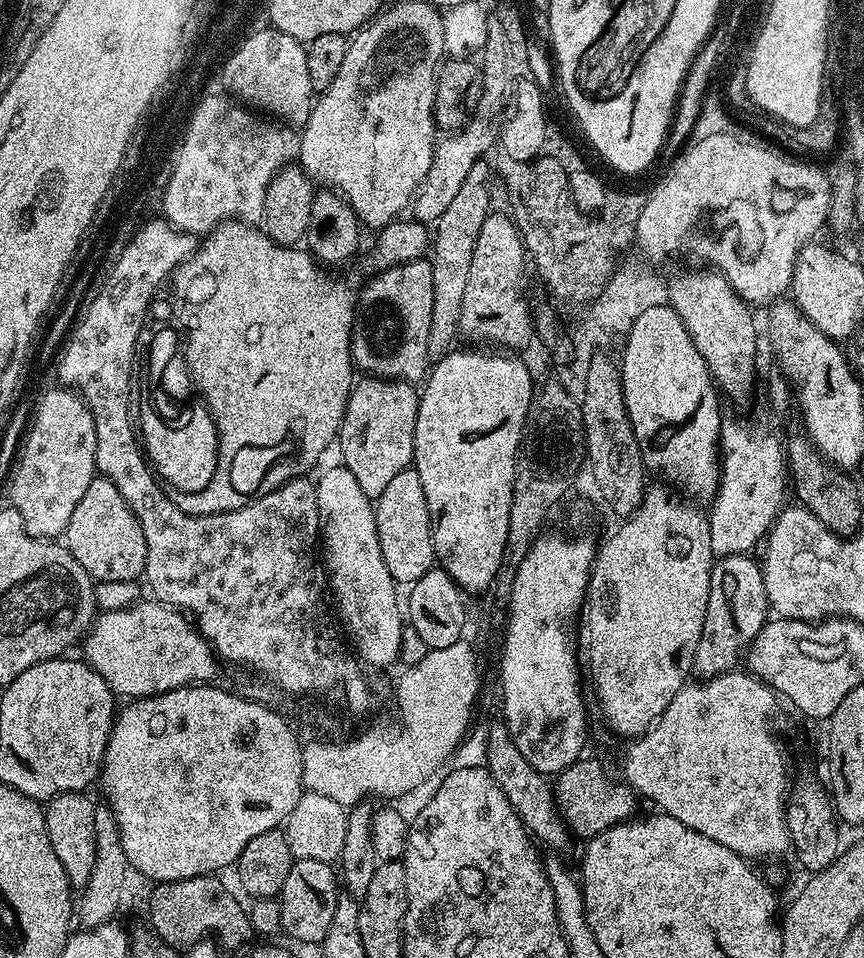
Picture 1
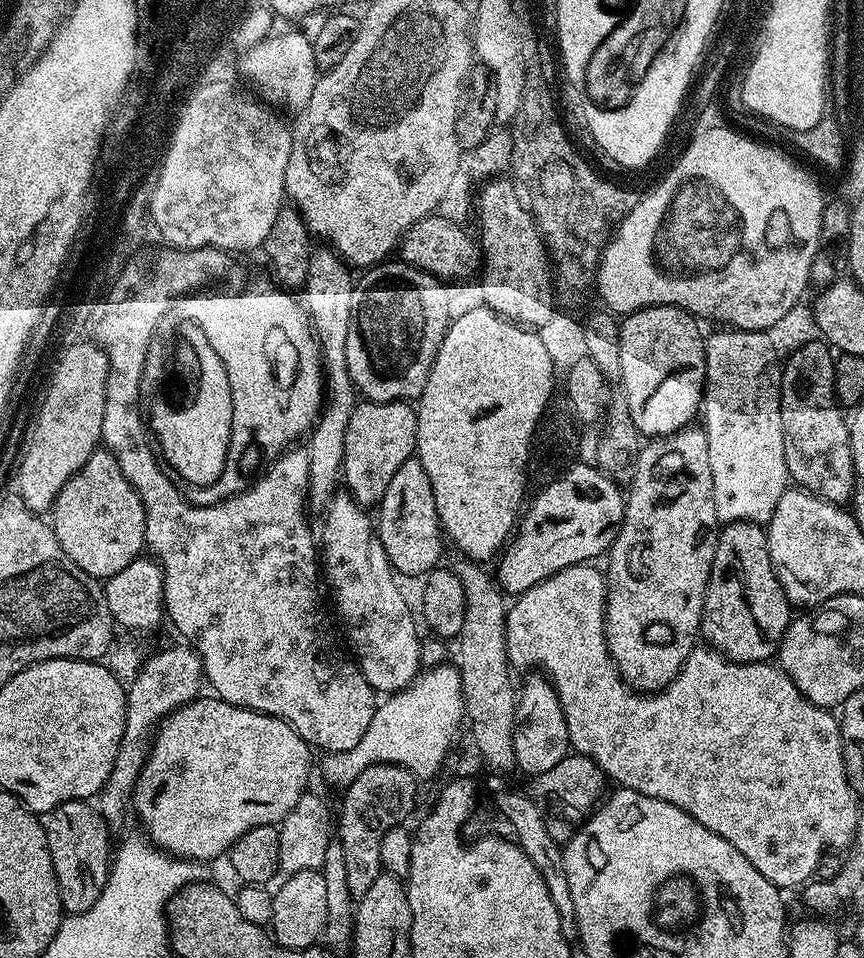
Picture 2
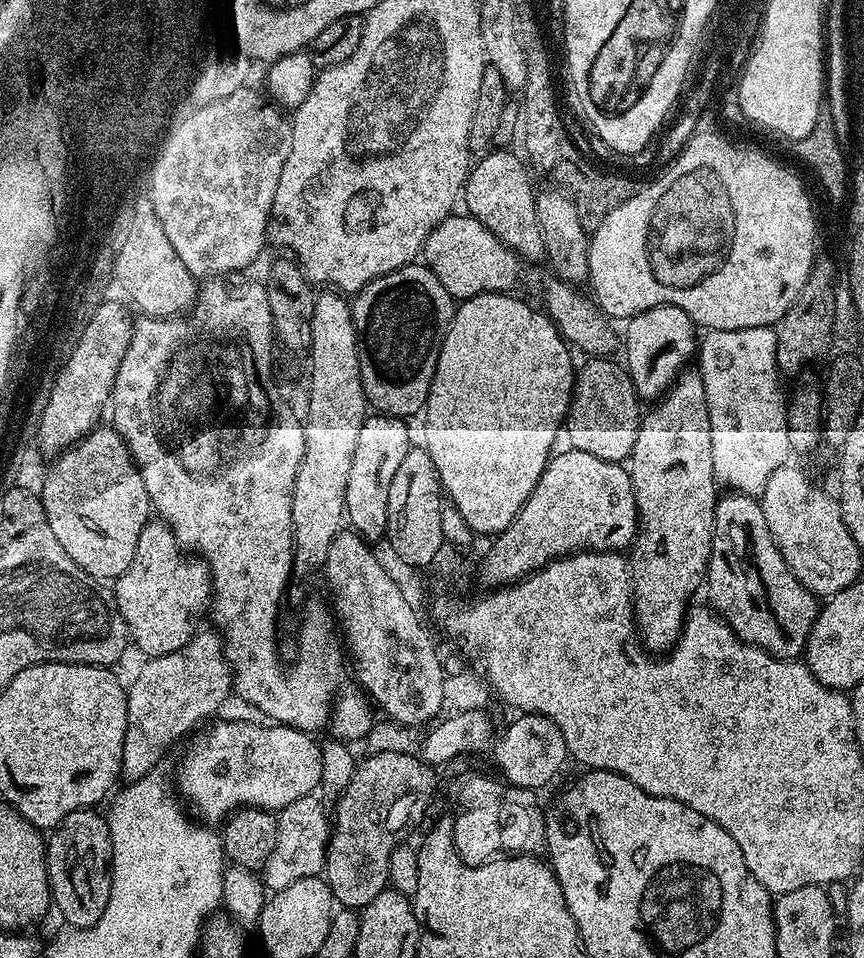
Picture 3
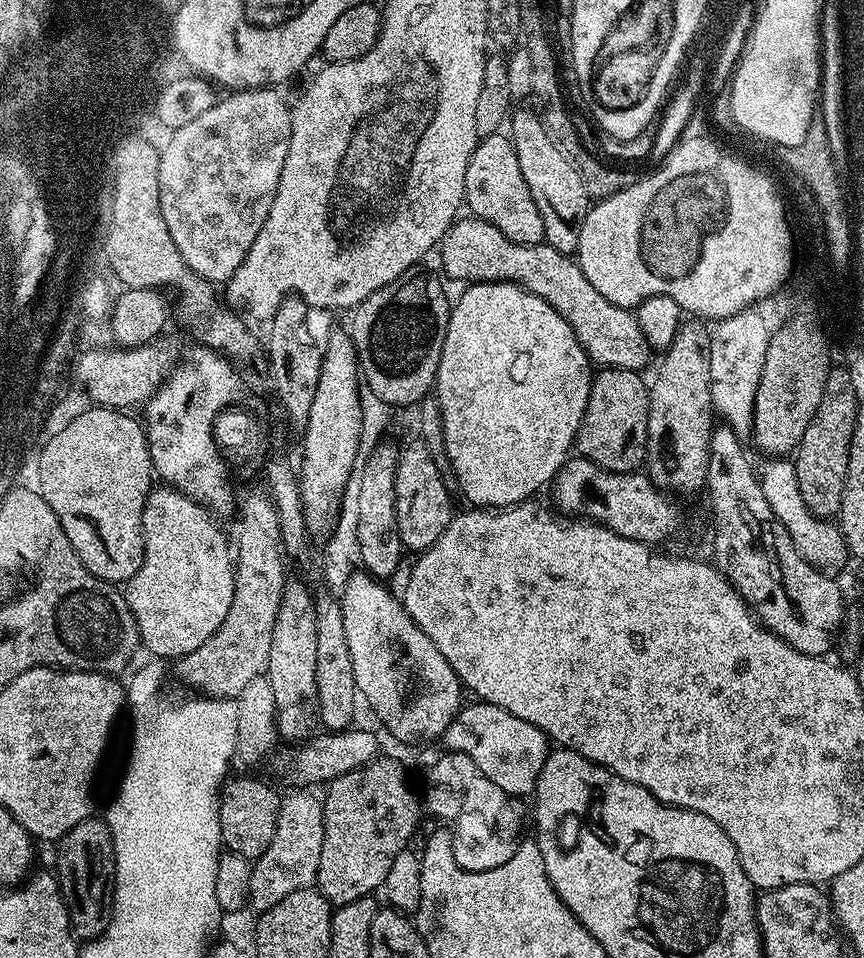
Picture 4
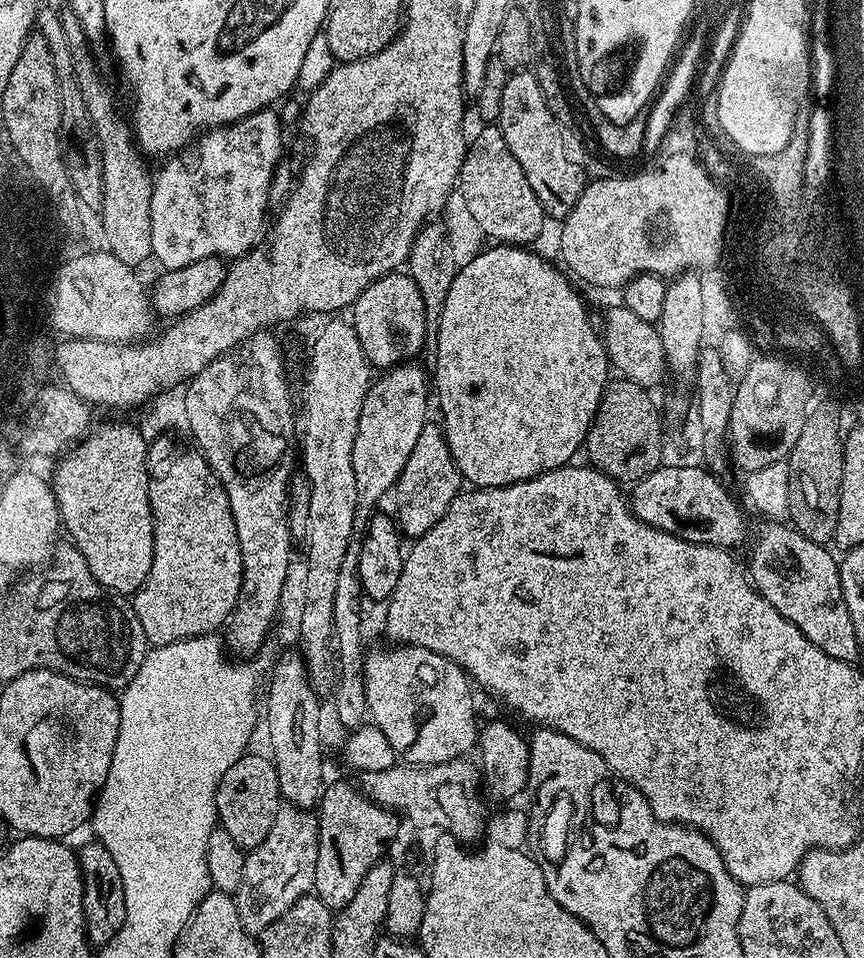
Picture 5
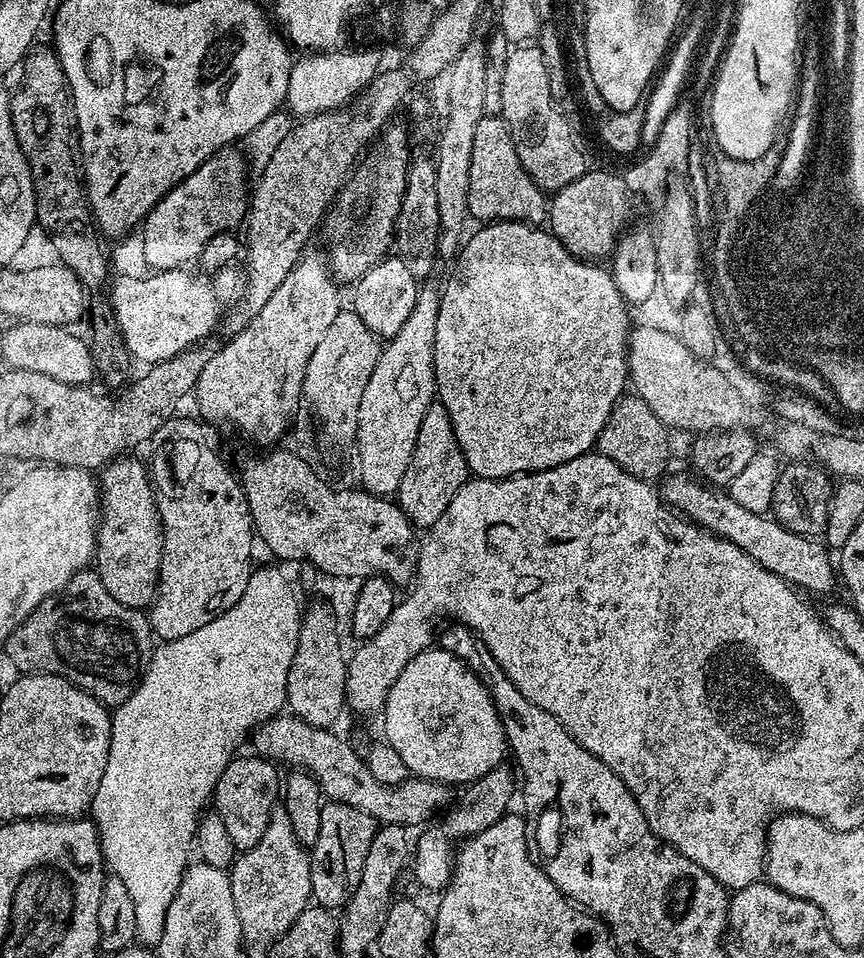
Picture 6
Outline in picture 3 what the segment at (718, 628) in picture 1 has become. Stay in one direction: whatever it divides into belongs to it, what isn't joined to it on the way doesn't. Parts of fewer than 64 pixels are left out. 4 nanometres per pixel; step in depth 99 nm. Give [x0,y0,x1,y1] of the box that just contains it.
[706,494,818,660]

